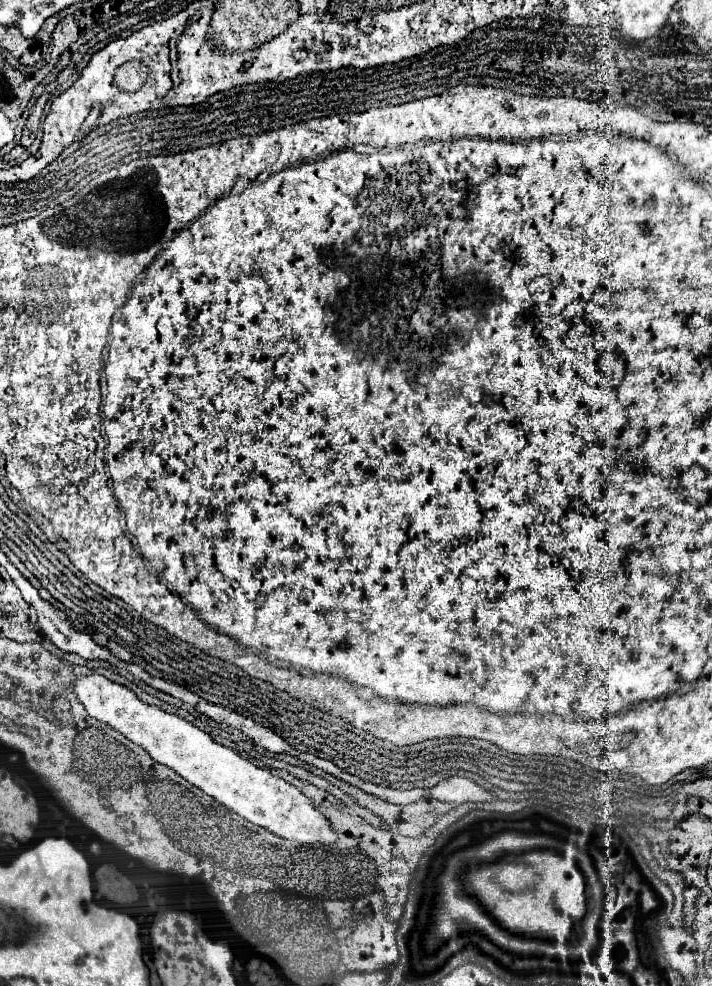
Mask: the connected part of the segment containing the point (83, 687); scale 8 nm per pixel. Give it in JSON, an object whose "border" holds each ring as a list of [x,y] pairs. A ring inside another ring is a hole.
{"border":[[[100,674],[80,676],[74,684],[74,692],[90,718],[102,720],[116,732],[124,734],[130,742],[142,746],[152,760],[172,768],[204,794],[210,794],[222,806],[240,814],[248,822],[300,844],[336,842],[336,834],[332,832],[328,820],[312,806],[306,794],[282,778],[272,776],[268,768],[256,768],[234,750],[216,744],[210,734],[202,732],[194,724],[178,718],[176,714],[168,714],[158,706],[144,704],[130,688],[110,682]]]}

